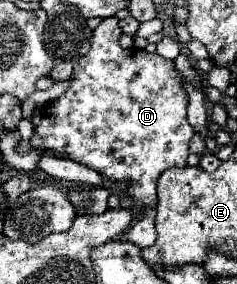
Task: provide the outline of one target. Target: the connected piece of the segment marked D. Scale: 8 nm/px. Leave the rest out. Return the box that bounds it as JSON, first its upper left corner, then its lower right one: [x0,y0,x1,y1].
[31,17,193,247]

